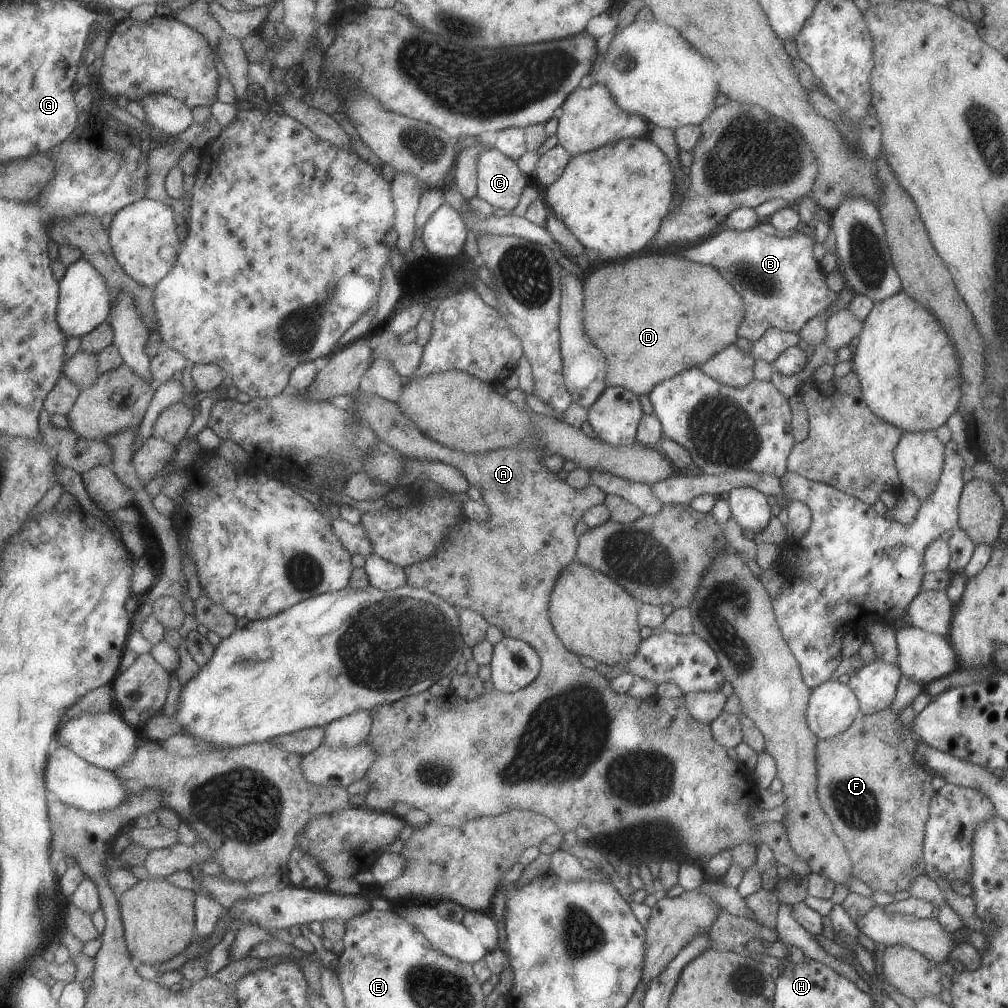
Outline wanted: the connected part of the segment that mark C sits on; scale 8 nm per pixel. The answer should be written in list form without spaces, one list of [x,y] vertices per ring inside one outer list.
[[[495,148],[485,149],[481,153],[478,162],[478,195],[485,199],[487,204],[490,204],[494,209],[501,209],[505,212],[512,211],[521,200],[519,194],[521,194],[525,184],[527,182],[525,182],[523,174],[519,172],[515,161],[503,156]]]

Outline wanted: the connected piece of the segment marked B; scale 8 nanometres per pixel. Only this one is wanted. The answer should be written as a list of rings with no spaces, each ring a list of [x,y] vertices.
[[[755,225],[753,228],[742,231],[721,230],[700,244],[697,242],[697,244],[684,250],[681,248],[676,254],[686,261],[691,260],[711,266],[711,268],[718,270],[720,275],[730,284],[730,287],[742,300],[742,319],[736,330],[737,336],[738,338],[746,338],[752,343],[759,339],[770,326],[783,332],[798,333],[809,318],[825,312],[837,300],[838,293],[829,290],[825,283],[826,274],[821,270],[819,262],[815,261],[813,257],[811,249],[814,243],[815,240],[809,236],[797,232],[791,232],[782,238],[766,235],[761,232],[758,225]]]

